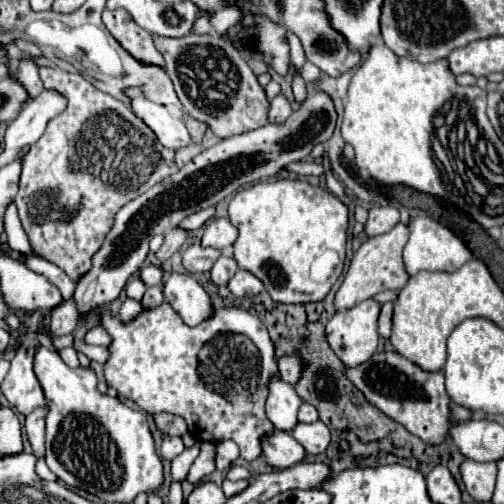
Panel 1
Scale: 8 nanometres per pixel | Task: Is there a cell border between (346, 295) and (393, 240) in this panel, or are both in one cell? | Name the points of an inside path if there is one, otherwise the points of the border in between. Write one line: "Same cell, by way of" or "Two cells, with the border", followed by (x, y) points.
Same cell, by way of (378, 271)

